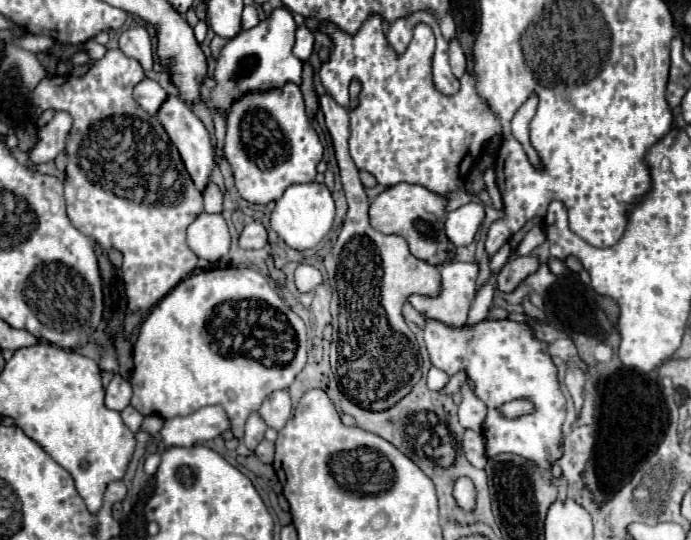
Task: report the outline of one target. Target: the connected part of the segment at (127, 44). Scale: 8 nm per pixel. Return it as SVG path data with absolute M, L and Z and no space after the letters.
M143 26L125 30L119 36L119 48L125 56L137 60L145 72L153 70L153 46L149 32Z

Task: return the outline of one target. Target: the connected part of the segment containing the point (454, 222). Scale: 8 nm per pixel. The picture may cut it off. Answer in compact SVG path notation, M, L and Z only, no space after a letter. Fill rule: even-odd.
M469 202L447 214L445 234L455 246L467 246L473 242L477 230L485 218L485 208L479 202Z

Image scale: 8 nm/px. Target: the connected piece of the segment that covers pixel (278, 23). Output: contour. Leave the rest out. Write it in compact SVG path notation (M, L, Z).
M275 8L255 28L243 30L233 40L229 40L217 58L217 68L215 68L217 86L209 94L209 100L213 100L213 106L227 112L233 100L243 96L245 92L279 88L287 82L301 84L303 62L293 54L295 30L297 30L297 24L293 20L293 14L287 8Z

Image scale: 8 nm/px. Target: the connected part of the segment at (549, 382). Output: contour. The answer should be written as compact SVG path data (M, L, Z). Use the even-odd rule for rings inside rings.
M425 316L425 344L429 360L435 368L453 374L453 362L465 362L463 370L473 382L473 392L487 404L489 412L483 424L487 438L487 456L511 452L533 460L541 468L551 468L551 462L561 456L561 426L565 420L565 398L559 388L557 366L547 352L549 344L539 340L535 328L515 320L483 320L475 326L453 328ZM527 396L537 412L507 420L497 414L497 406Z

